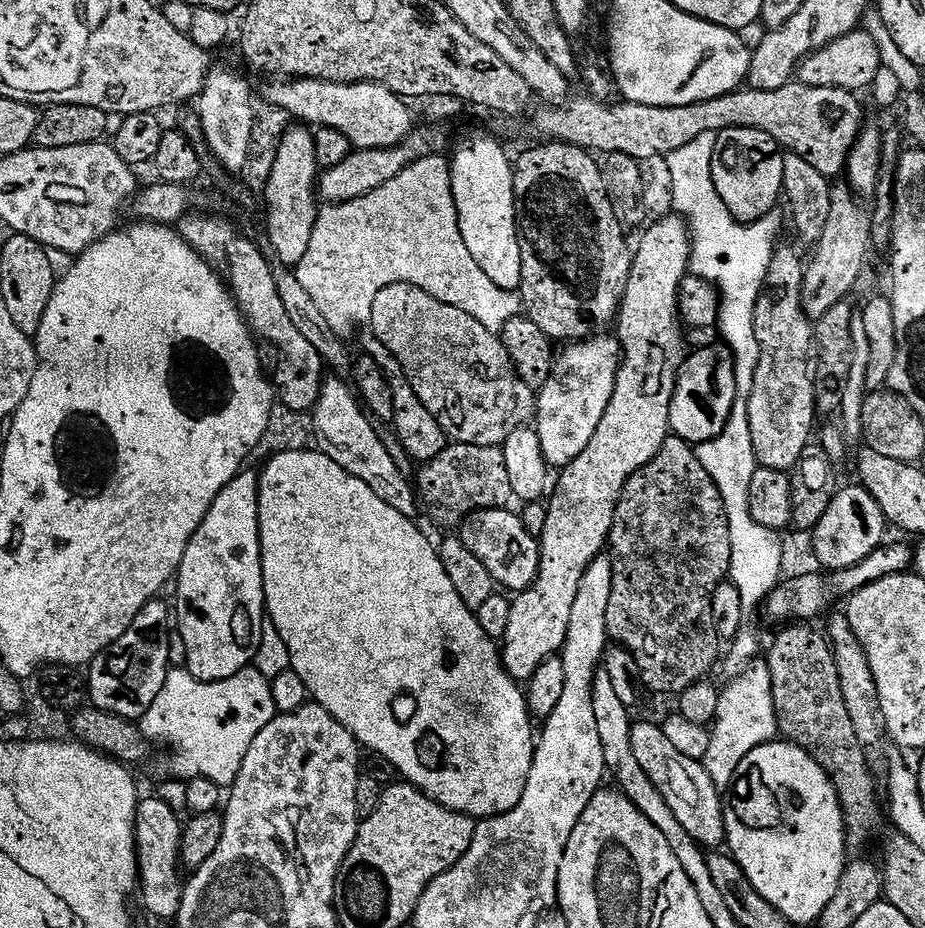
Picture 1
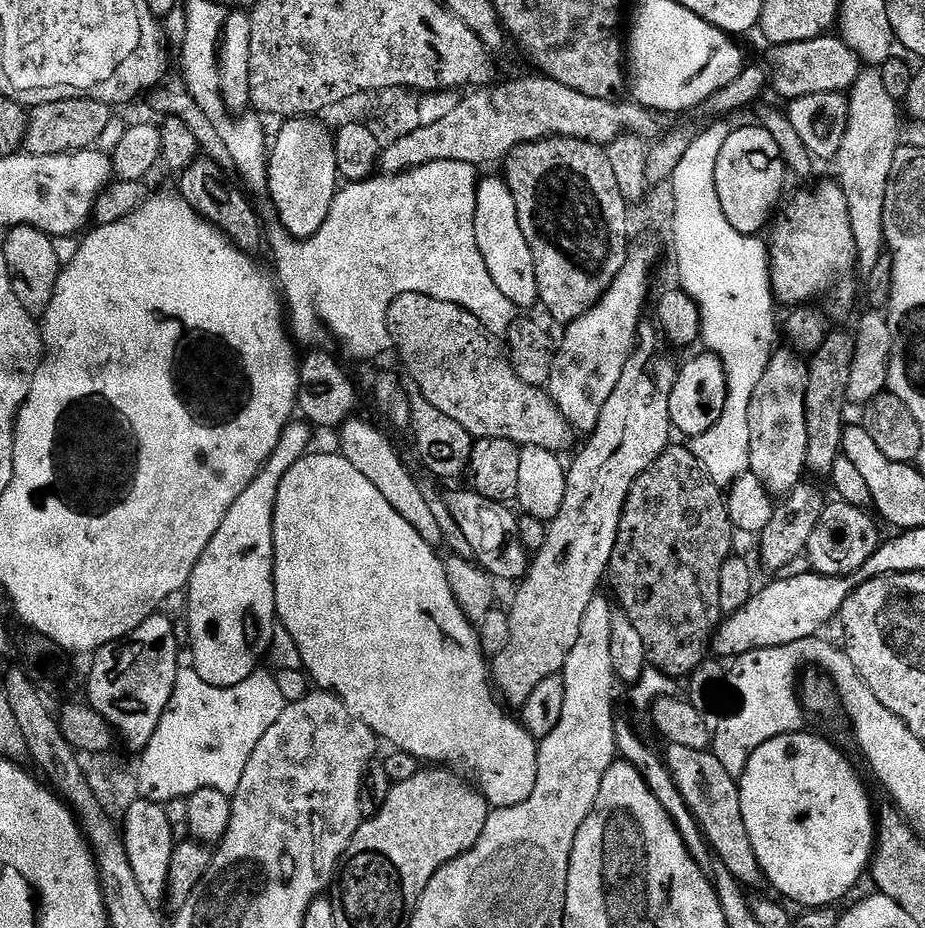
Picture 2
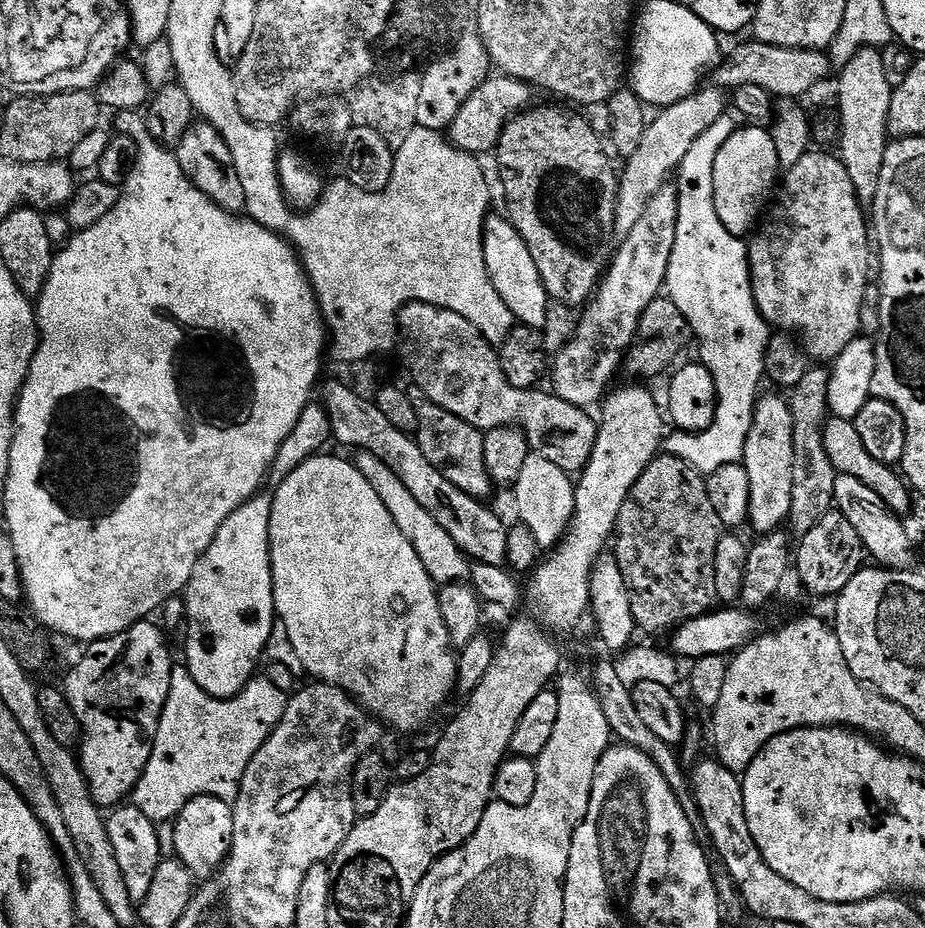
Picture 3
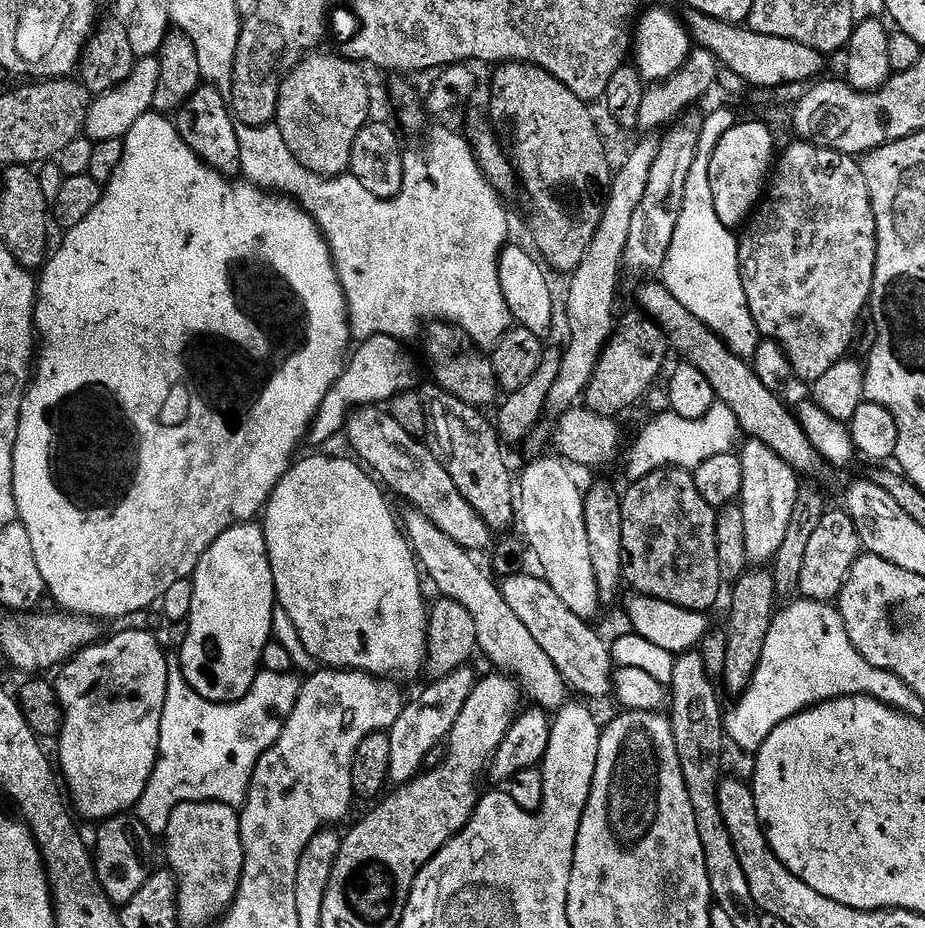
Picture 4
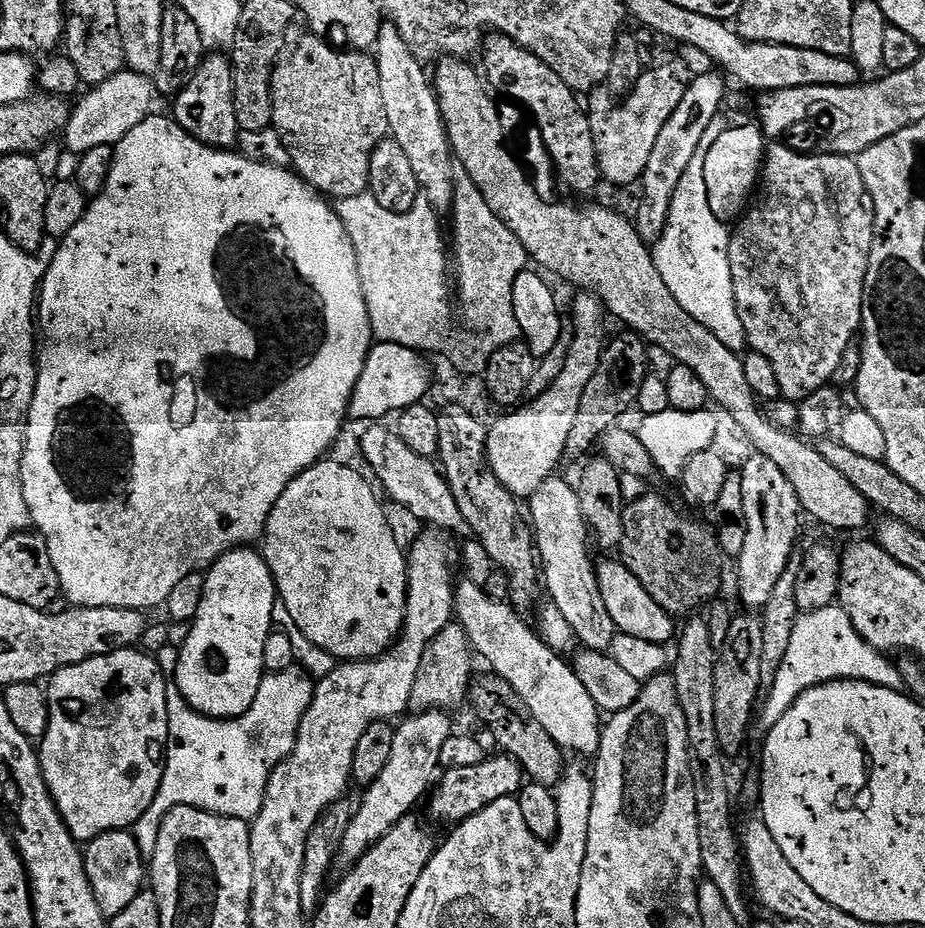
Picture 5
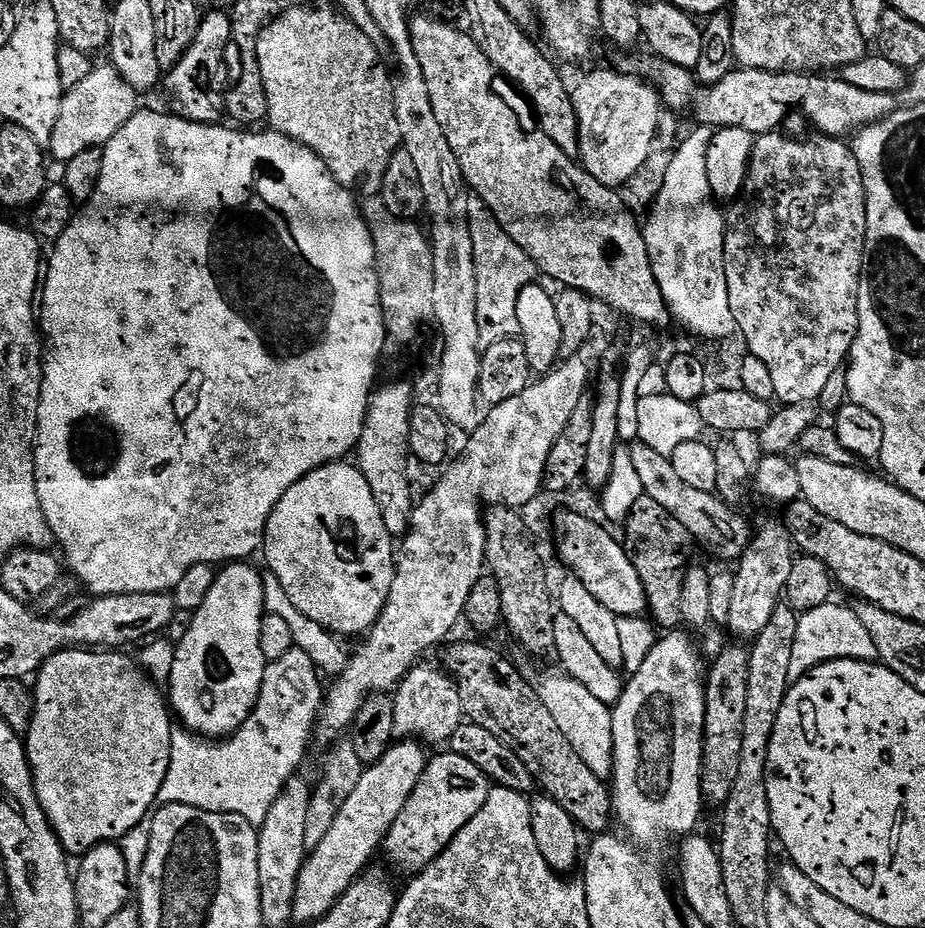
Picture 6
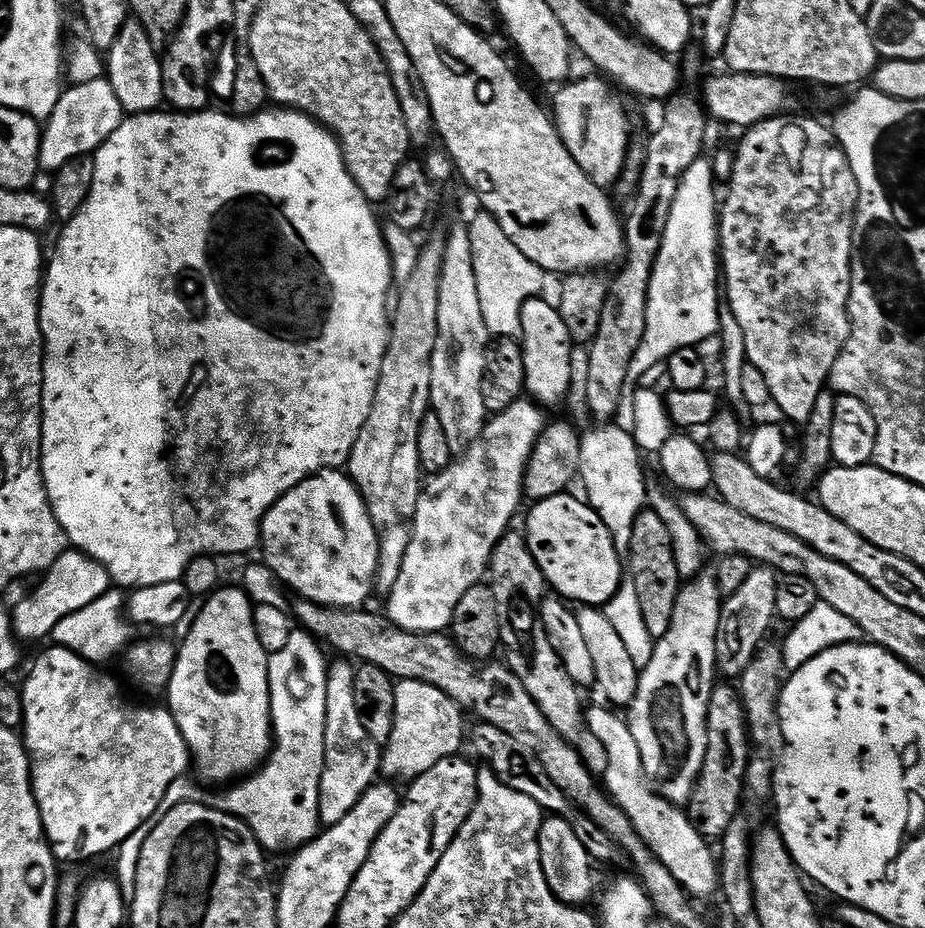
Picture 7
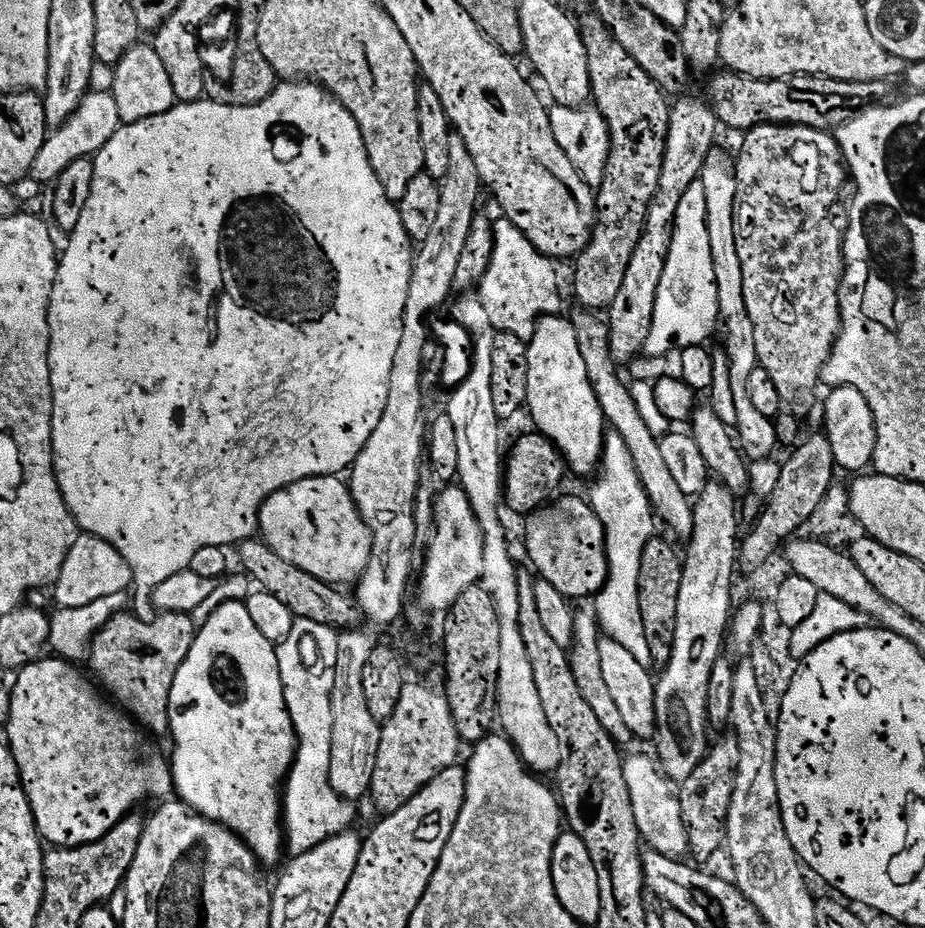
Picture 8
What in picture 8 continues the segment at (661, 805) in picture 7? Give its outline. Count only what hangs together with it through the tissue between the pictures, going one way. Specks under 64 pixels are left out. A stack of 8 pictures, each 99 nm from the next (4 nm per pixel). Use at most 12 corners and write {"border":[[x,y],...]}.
{"border":[[649,756],[624,760],[641,841],[687,857],[673,781]]}

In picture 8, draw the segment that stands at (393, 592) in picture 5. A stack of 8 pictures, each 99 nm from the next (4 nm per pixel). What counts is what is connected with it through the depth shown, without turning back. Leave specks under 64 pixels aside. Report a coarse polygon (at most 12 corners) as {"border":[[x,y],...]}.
{"border":[[340,476],[270,494],[258,529],[278,558],[333,586],[371,536]]}

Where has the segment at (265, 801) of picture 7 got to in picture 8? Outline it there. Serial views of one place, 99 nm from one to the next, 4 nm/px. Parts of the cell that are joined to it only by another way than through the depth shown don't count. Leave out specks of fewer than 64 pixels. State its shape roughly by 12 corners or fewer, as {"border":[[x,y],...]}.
{"border":[[293,619],[276,649],[297,743],[282,785],[292,858],[349,831],[328,781],[337,629]]}

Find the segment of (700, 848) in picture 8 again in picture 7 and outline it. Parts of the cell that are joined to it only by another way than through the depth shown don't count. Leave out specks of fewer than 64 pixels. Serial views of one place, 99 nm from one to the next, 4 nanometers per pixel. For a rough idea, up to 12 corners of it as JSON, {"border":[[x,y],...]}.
{"border":[[717,683],[706,758],[686,811],[719,841],[741,811],[750,733],[739,691]]}

